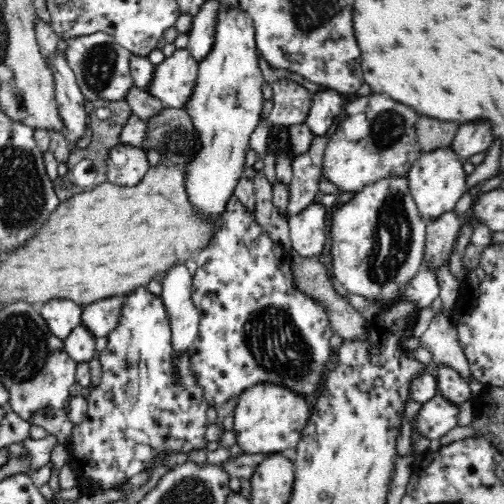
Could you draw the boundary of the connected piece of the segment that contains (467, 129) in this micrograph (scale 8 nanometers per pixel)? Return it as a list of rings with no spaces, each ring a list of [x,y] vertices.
[[[470,122],[459,126],[450,148],[458,155],[460,161],[466,162],[466,159],[474,154],[483,155],[492,141],[494,141],[494,135],[488,122]]]

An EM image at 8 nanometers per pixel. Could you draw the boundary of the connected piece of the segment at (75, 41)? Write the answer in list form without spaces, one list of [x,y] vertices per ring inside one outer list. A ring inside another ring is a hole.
[[[102,31],[86,36],[71,36],[65,41],[66,61],[84,98],[91,101],[98,99],[116,101],[125,98],[126,92],[134,85],[129,72],[131,53],[126,48],[117,44],[111,34]]]

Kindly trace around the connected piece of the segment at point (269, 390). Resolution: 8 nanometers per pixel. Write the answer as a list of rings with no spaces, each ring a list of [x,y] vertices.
[[[260,383],[247,388],[237,398],[232,412],[236,443],[244,454],[284,453],[294,450],[310,414],[308,401],[282,385]]]

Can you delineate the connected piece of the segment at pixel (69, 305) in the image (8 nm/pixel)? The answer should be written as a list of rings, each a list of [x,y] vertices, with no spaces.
[[[70,299],[49,300],[38,308],[54,336],[64,342],[68,335],[81,324],[82,306]]]

